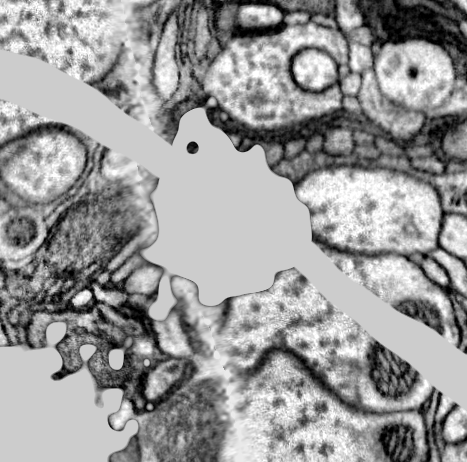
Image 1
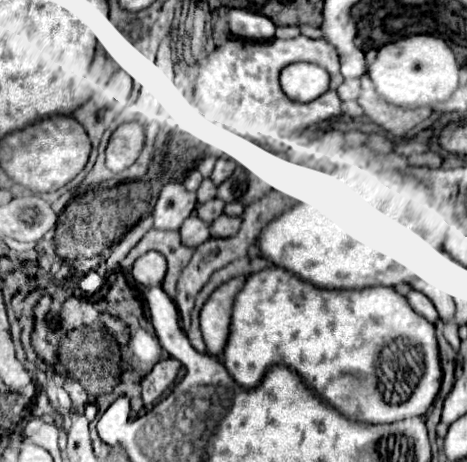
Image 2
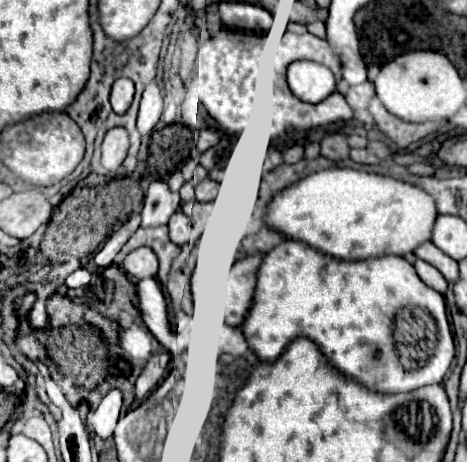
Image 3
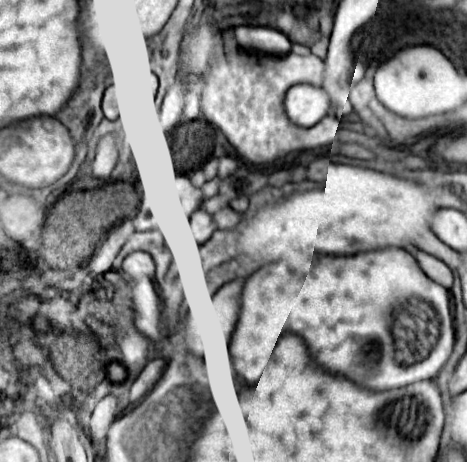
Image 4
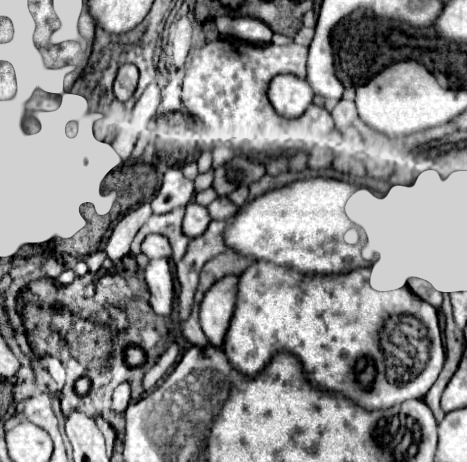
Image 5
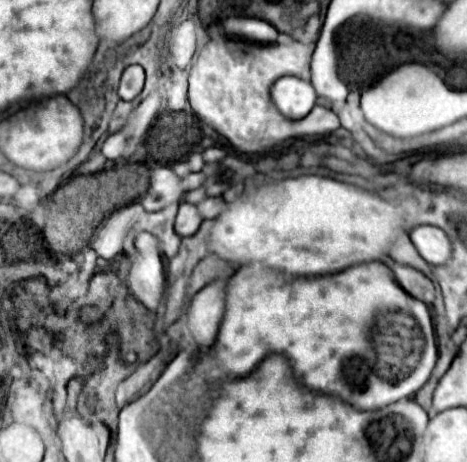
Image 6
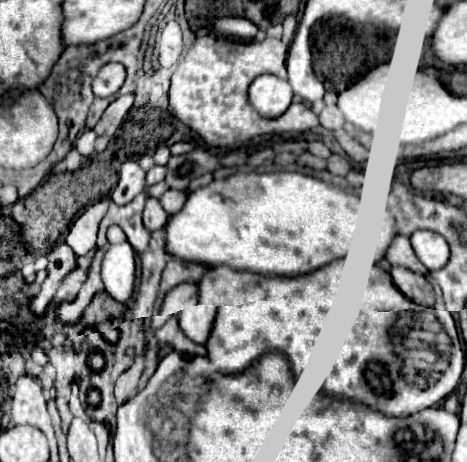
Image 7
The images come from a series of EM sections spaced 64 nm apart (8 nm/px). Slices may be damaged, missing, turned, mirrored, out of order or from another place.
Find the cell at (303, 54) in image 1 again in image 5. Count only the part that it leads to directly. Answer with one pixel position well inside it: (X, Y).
(290, 96)

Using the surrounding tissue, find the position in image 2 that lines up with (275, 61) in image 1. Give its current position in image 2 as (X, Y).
(266, 72)

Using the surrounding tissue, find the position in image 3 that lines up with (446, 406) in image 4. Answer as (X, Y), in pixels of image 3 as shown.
(452, 412)

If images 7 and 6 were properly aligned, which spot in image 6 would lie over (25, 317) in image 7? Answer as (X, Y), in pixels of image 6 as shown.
(45, 319)

